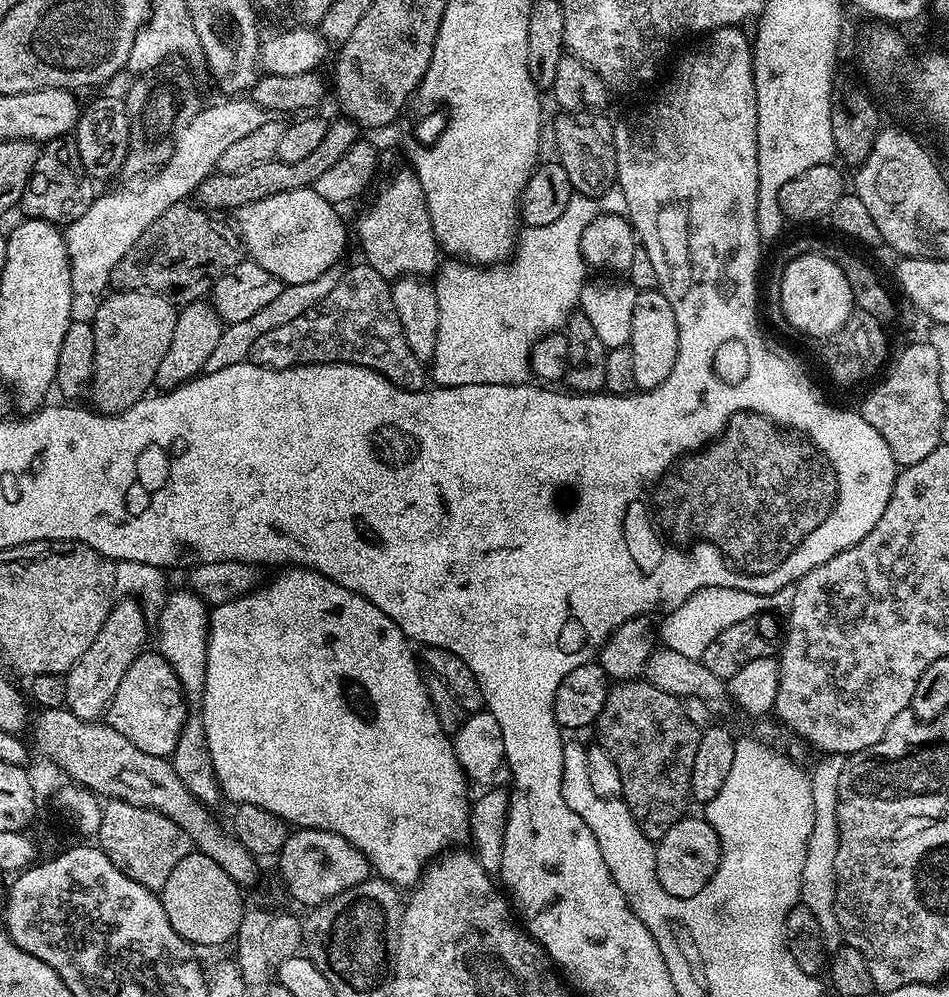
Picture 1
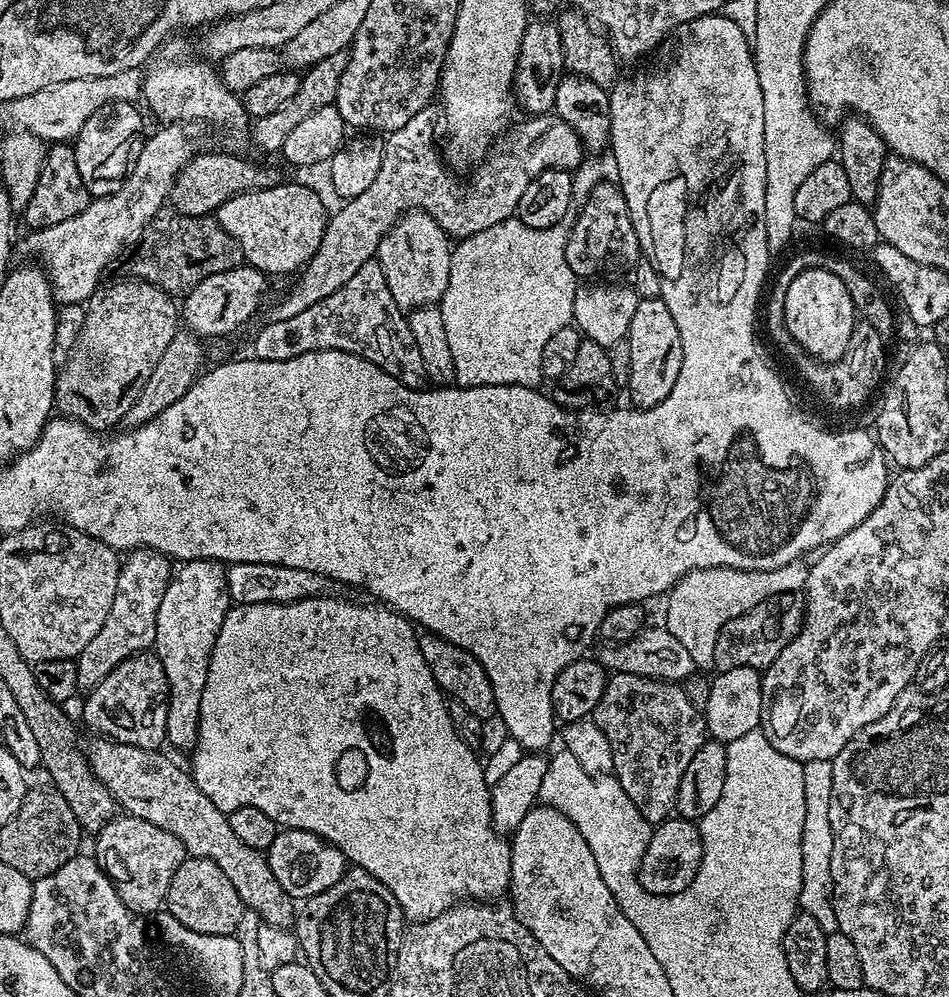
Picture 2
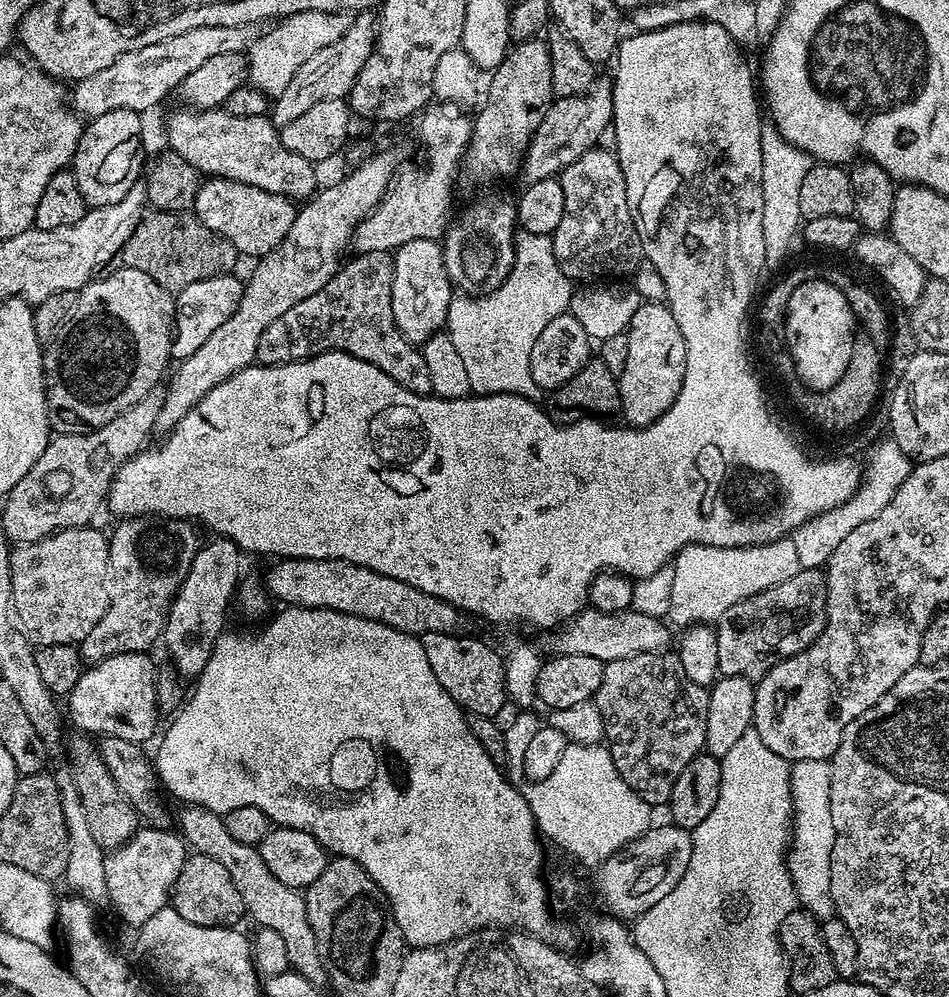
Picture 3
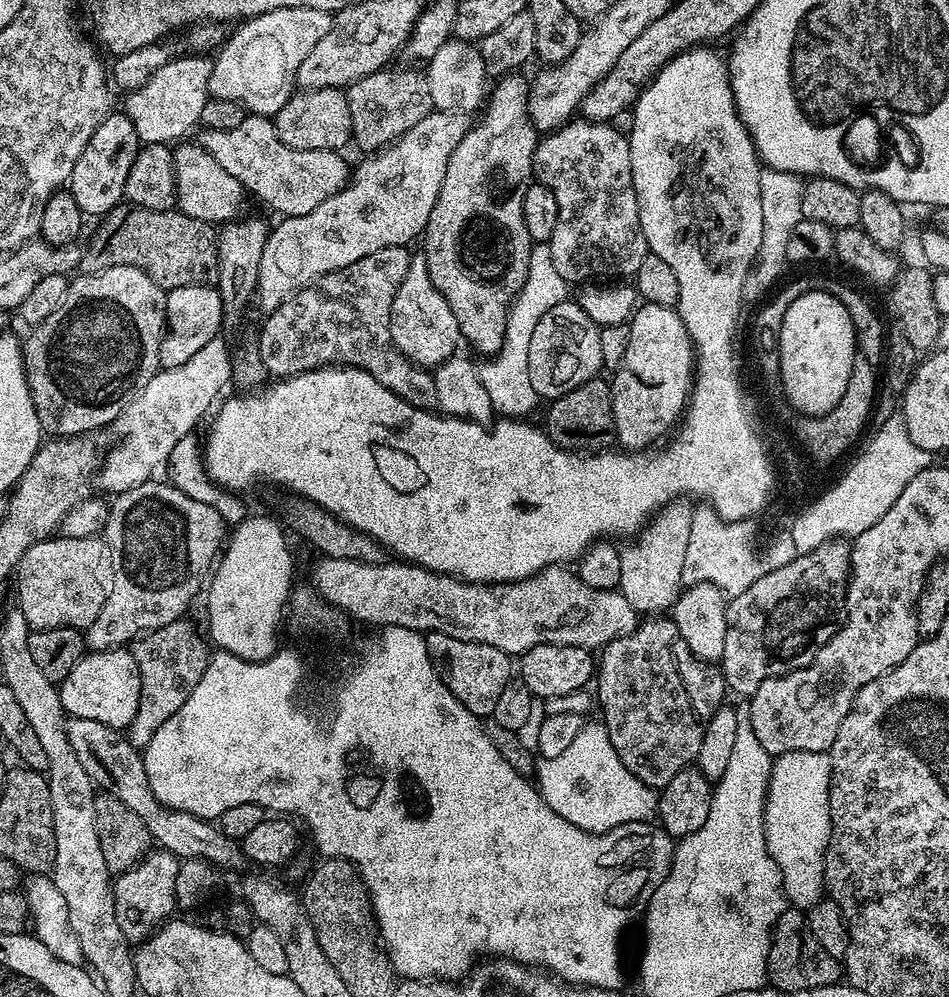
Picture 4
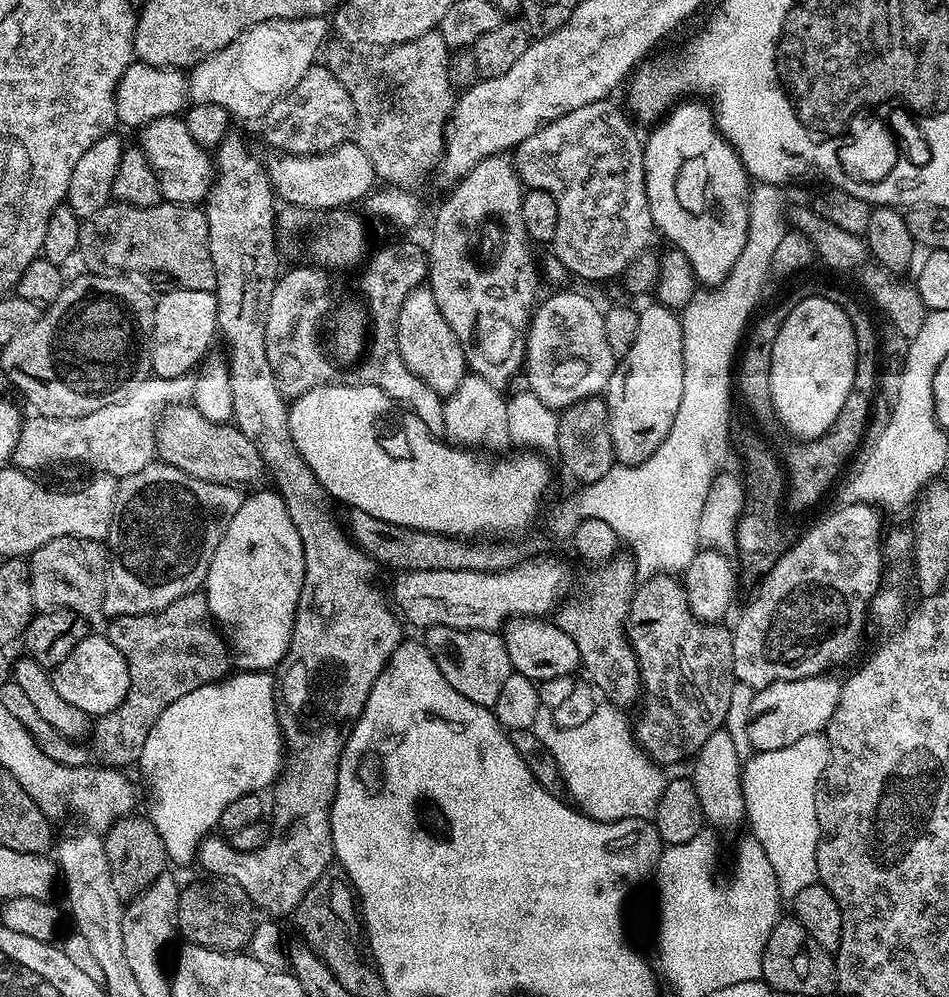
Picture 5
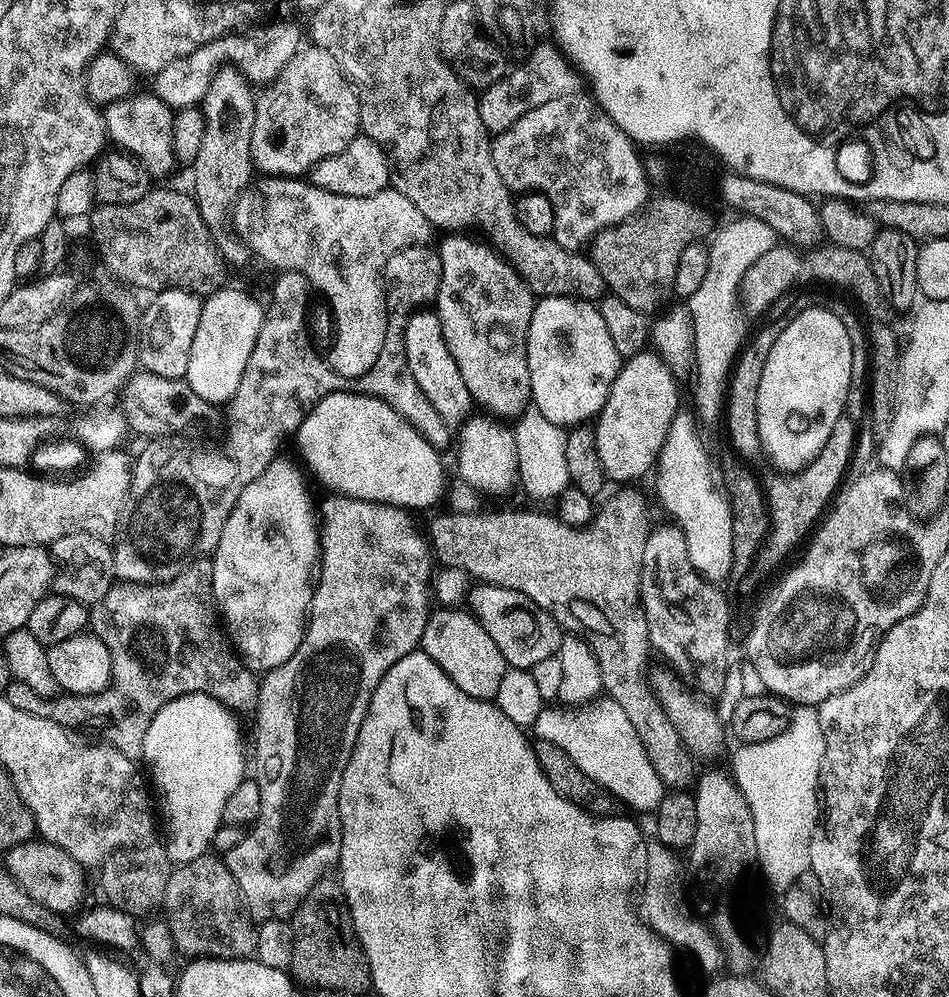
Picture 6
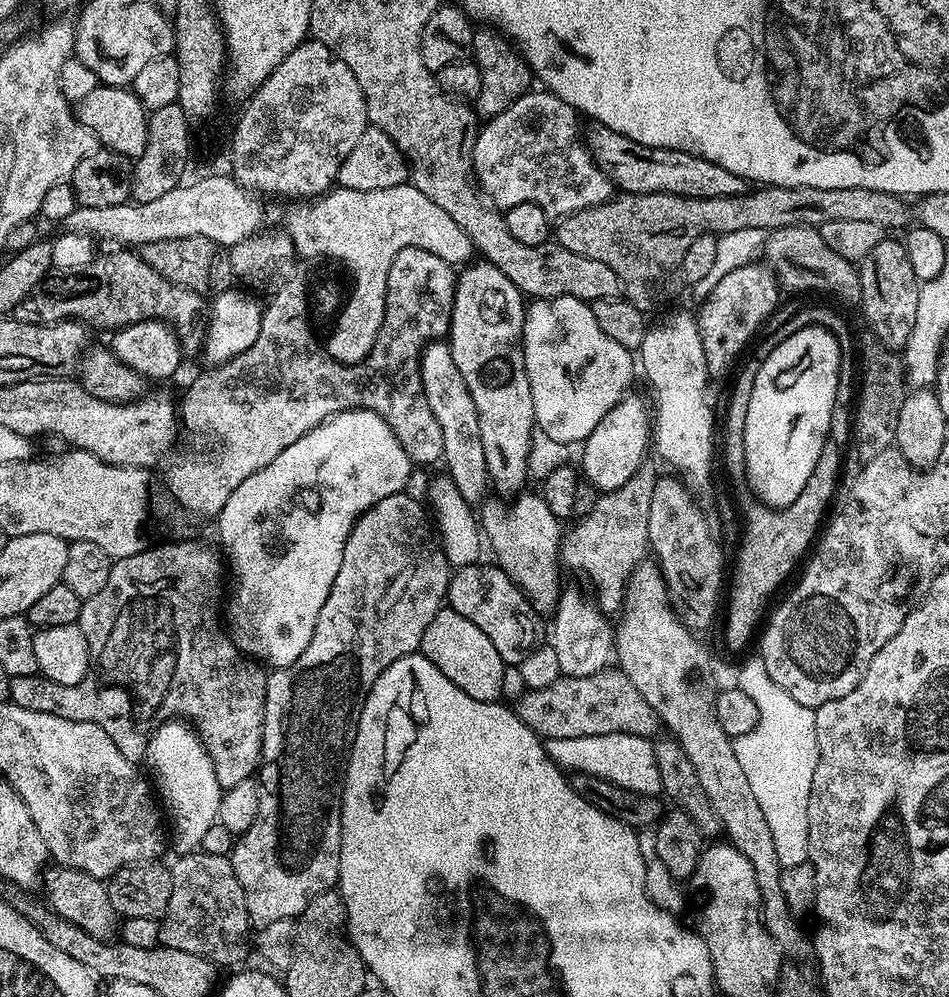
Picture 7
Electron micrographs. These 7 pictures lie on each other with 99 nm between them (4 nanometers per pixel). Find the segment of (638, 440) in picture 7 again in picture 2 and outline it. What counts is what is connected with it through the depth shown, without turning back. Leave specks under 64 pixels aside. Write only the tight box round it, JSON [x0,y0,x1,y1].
[626,300,682,408]

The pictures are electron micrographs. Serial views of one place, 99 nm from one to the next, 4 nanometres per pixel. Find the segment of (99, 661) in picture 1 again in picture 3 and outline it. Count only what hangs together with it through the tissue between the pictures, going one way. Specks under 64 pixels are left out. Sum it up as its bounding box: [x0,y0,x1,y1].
[78,515,201,662]

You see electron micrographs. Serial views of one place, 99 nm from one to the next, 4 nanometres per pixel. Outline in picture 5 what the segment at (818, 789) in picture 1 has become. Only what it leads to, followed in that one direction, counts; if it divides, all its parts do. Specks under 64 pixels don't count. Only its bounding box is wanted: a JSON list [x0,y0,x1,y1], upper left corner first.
[742,734,830,898]

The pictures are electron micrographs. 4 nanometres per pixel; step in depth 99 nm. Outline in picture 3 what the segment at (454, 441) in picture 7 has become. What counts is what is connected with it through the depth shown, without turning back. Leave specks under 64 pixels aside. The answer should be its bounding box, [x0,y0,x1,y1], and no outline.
[390,238,454,346]

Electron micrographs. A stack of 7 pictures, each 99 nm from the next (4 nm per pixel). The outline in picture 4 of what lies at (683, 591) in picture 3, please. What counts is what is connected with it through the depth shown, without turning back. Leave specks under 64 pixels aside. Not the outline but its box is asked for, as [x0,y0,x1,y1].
[682,506,798,597]

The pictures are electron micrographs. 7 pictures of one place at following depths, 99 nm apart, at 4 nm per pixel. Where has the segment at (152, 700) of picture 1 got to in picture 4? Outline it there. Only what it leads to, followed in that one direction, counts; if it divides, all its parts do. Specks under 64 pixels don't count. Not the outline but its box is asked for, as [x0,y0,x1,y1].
[58,647,140,729]

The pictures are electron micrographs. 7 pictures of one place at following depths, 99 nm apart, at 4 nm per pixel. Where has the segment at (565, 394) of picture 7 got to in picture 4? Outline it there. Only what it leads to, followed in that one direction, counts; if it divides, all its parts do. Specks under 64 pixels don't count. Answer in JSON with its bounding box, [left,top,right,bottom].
[530,299,604,398]

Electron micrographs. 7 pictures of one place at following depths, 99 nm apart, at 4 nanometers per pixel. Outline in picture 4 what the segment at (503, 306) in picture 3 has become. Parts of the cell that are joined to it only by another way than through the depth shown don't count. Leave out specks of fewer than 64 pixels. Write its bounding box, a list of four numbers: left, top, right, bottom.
[478,242,570,418]

